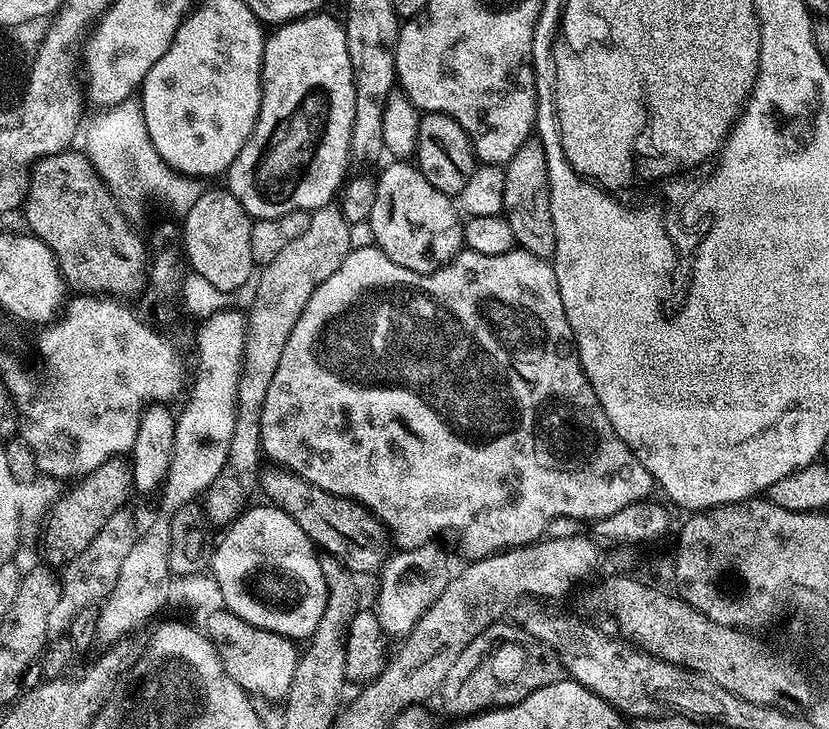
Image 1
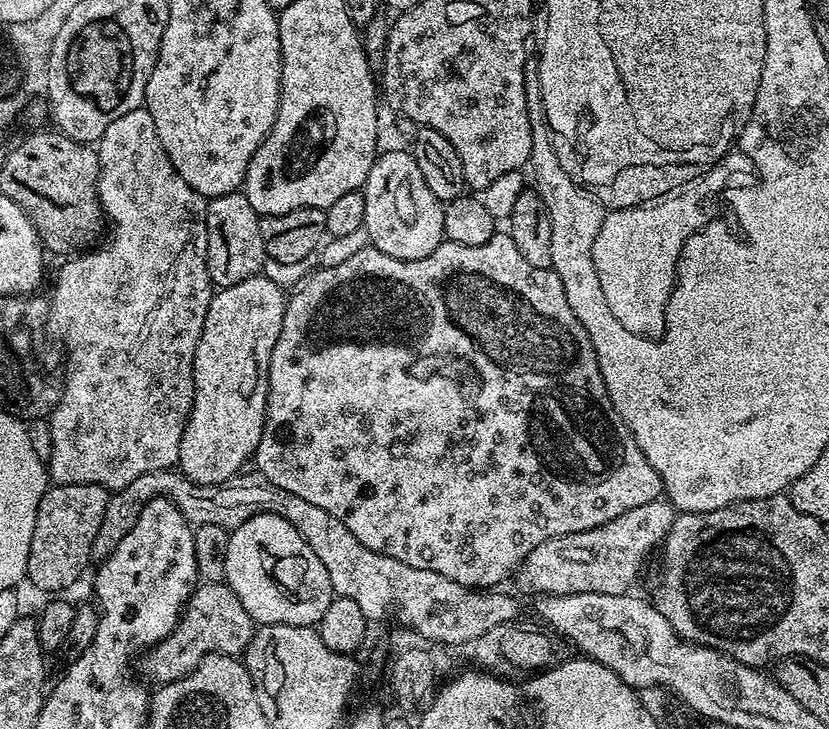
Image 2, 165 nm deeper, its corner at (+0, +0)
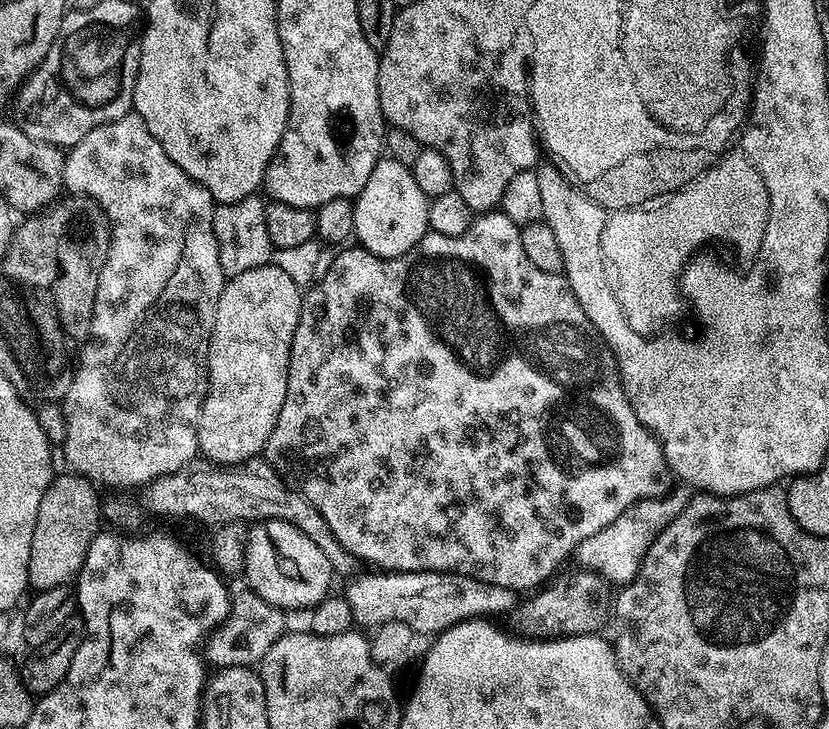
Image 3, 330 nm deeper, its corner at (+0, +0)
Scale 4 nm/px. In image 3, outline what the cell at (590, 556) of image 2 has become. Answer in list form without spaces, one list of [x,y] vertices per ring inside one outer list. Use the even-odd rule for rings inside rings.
[[[684,486],[680,487],[682,488],[673,487],[661,497],[651,496],[649,500],[638,501],[622,514],[618,514],[618,518],[614,518],[614,522],[610,522],[610,526],[598,530],[598,534],[590,534],[590,538],[586,538],[586,542],[582,542],[576,547],[574,556],[575,559],[580,559],[577,560],[579,567],[589,568],[592,572],[599,573],[613,585],[629,584],[638,574],[650,546],[658,538],[658,534],[662,534],[662,530],[666,530],[666,526],[670,522],[674,522],[674,518],[678,518],[678,514],[682,514],[682,510],[688,505],[689,489]]]

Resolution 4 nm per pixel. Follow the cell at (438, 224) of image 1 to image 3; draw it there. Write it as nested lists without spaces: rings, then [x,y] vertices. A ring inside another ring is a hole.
[[[381,158],[366,186],[355,196],[354,233],[359,247],[382,258],[394,258],[406,254],[430,230],[428,227],[428,206],[430,198],[422,194],[409,165]]]

